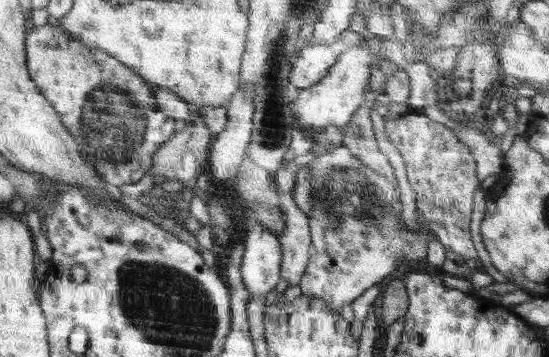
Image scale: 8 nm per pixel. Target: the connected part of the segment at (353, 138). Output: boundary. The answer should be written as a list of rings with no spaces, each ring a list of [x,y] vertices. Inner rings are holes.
[[[364,102],[352,115],[352,119],[342,127],[344,135],[343,144],[358,160],[367,168],[384,175],[390,183],[396,183],[394,170],[388,162],[388,158],[378,148],[374,138],[374,127],[370,117],[370,109]]]

